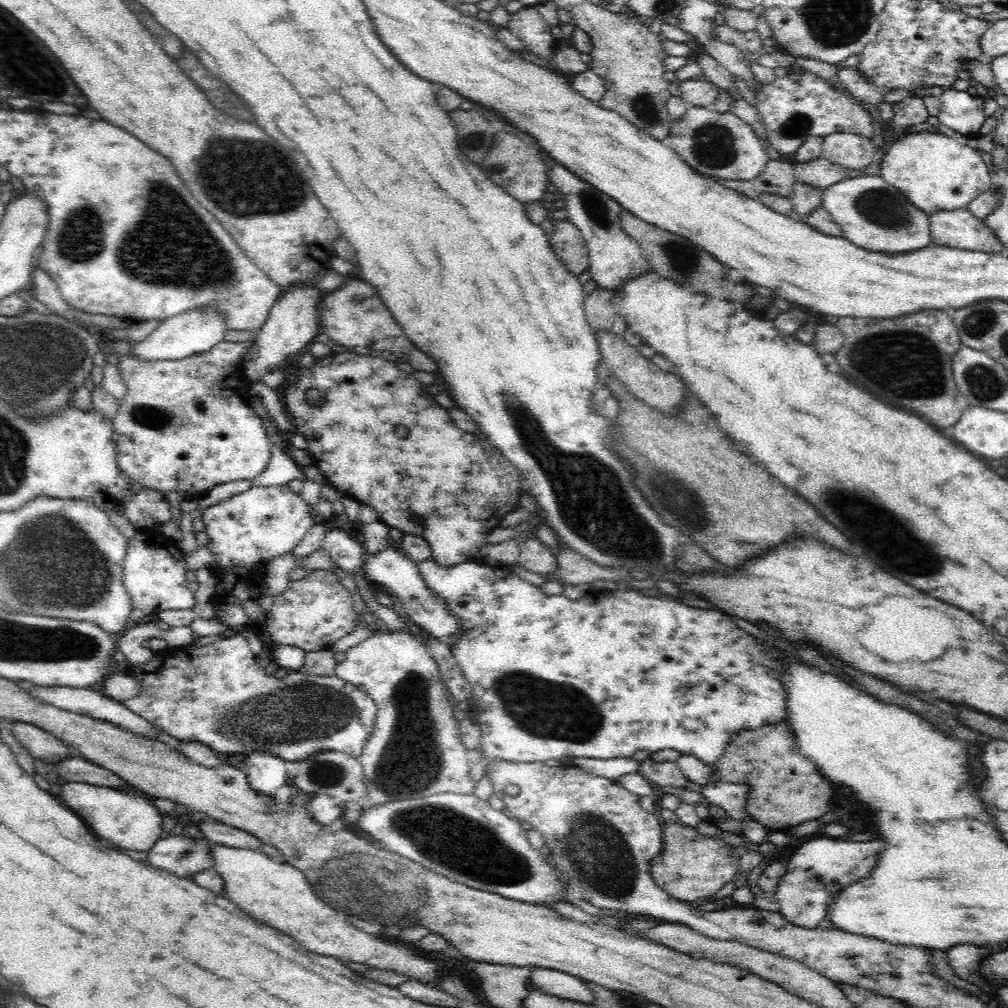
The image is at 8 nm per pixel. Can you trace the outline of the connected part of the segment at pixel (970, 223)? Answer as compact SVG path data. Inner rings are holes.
M967 208L932 213L929 223L932 242L936 244L974 252L1005 253L1005 246L985 220L976 218Z

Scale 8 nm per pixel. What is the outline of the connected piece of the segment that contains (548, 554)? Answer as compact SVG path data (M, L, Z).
M527 539L520 544L520 554L518 564L524 570L536 572L540 576L555 572L557 560L555 555L544 543L538 539Z

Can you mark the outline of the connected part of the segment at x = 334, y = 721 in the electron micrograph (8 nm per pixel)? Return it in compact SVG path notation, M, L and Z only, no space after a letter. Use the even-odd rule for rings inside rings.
M241 629L206 646L156 652L147 663L131 666L129 674L141 684L141 691L121 703L172 738L180 742L197 740L211 746L216 754L234 756L263 750L281 756L286 762L294 762L308 760L324 750L335 750L359 758L377 715L376 701L367 692L336 675L307 675L298 670L277 678L260 668L256 658Z

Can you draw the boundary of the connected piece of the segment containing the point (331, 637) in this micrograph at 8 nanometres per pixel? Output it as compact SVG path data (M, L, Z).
M312 570L306 577L290 581L288 588L273 600L263 634L272 644L297 646L306 652L330 649L359 625L351 594L332 570Z

